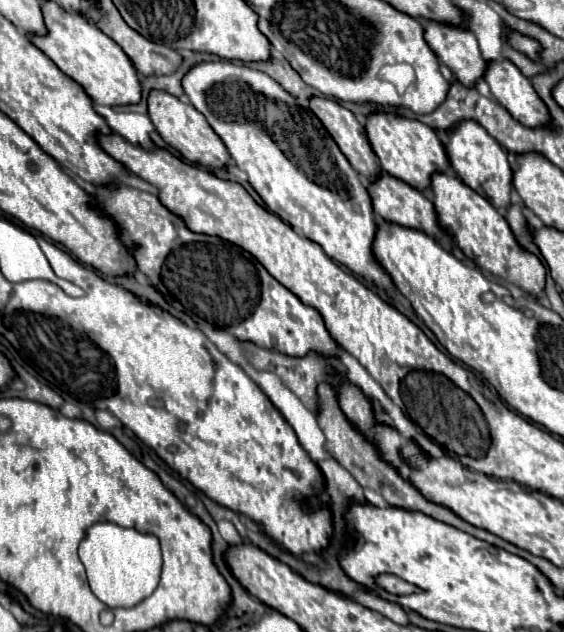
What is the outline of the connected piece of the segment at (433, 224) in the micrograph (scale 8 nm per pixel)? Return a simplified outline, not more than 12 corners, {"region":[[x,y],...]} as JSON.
{"region":[[380,172],[368,184],[384,220],[438,238],[434,206],[420,190]]}

